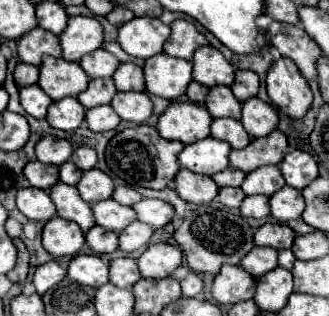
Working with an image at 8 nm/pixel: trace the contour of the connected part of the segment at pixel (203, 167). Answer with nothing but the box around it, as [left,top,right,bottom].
[177,136,231,176]

